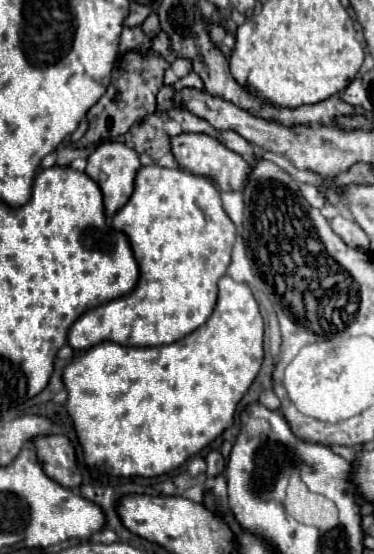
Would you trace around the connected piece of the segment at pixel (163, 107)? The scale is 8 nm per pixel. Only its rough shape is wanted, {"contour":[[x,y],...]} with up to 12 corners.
{"contour":[[163,86],[157,94],[157,108],[167,112],[173,102],[173,88]]}

